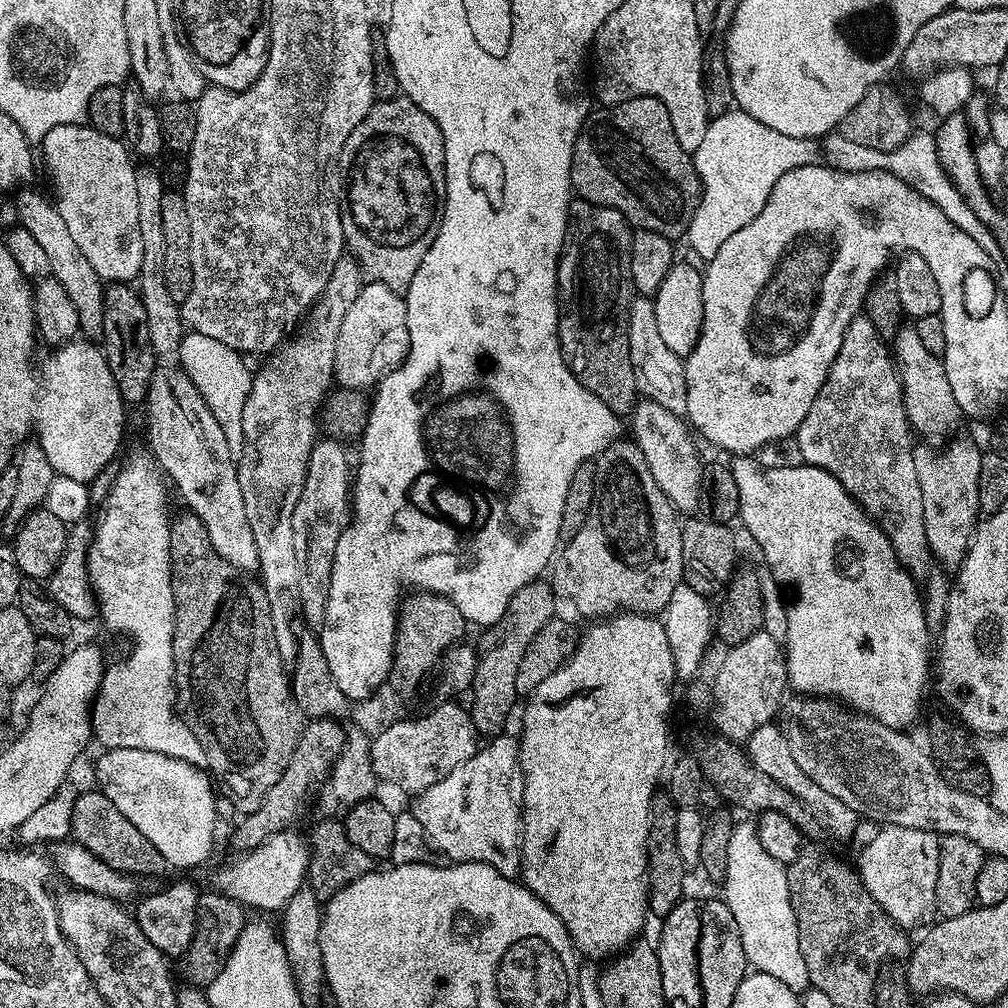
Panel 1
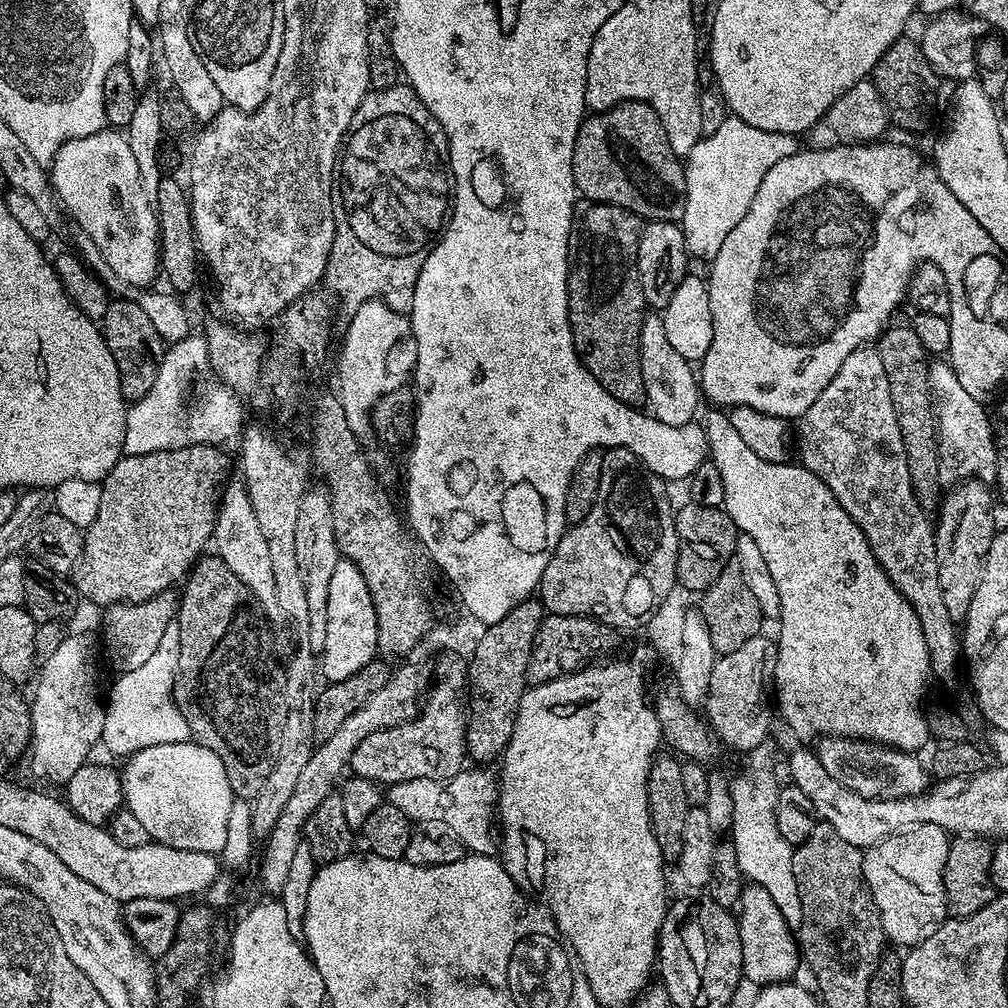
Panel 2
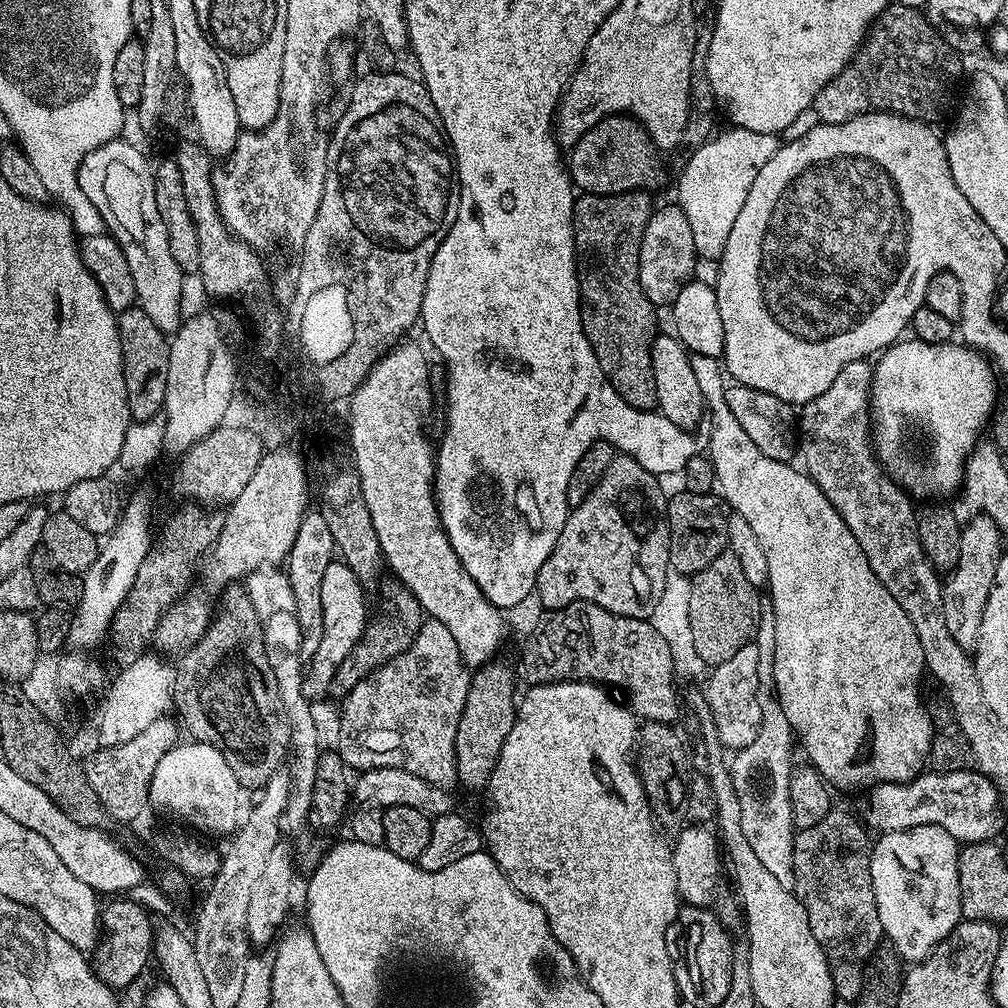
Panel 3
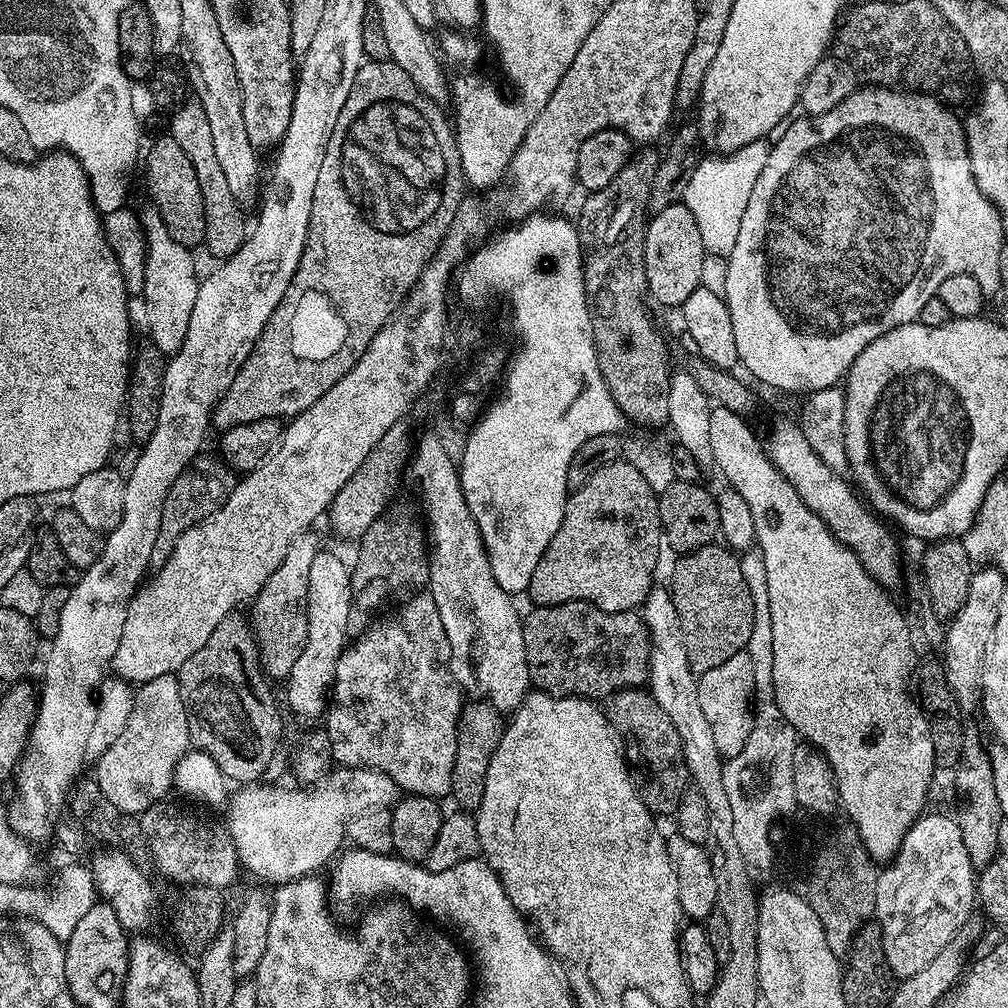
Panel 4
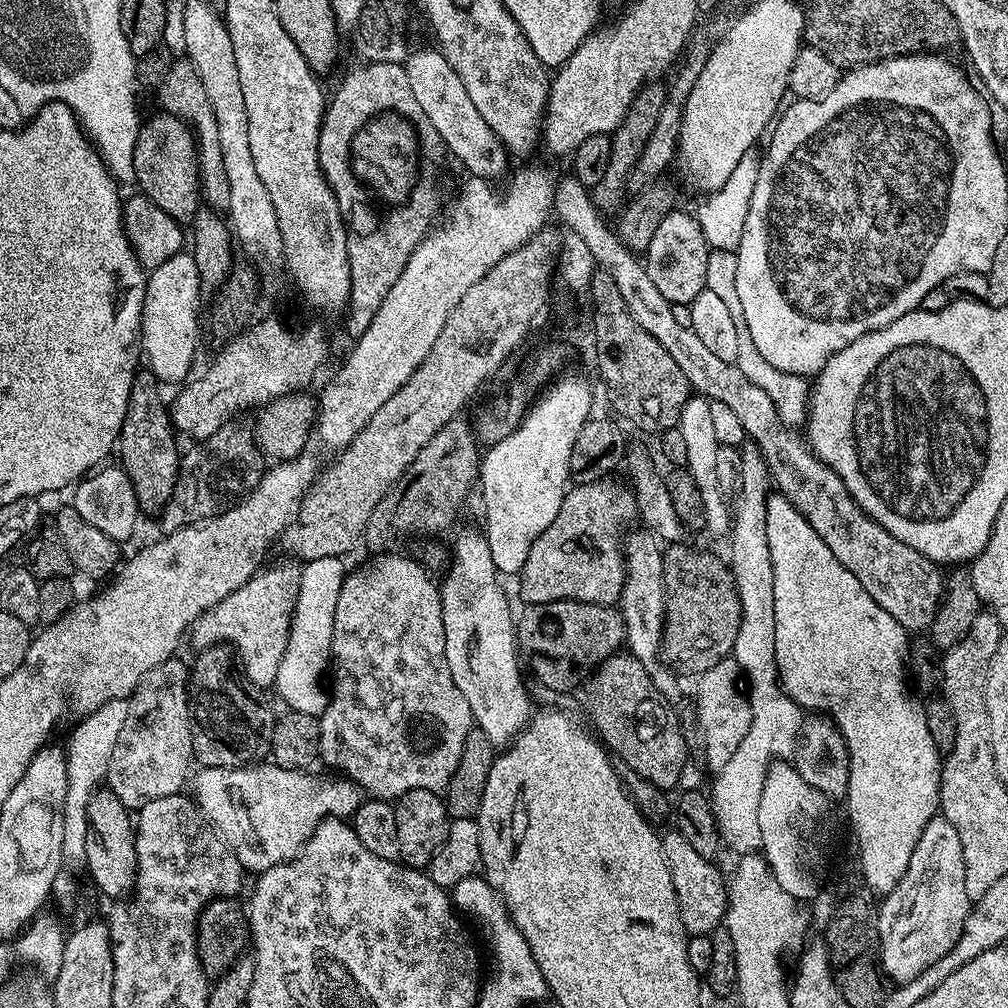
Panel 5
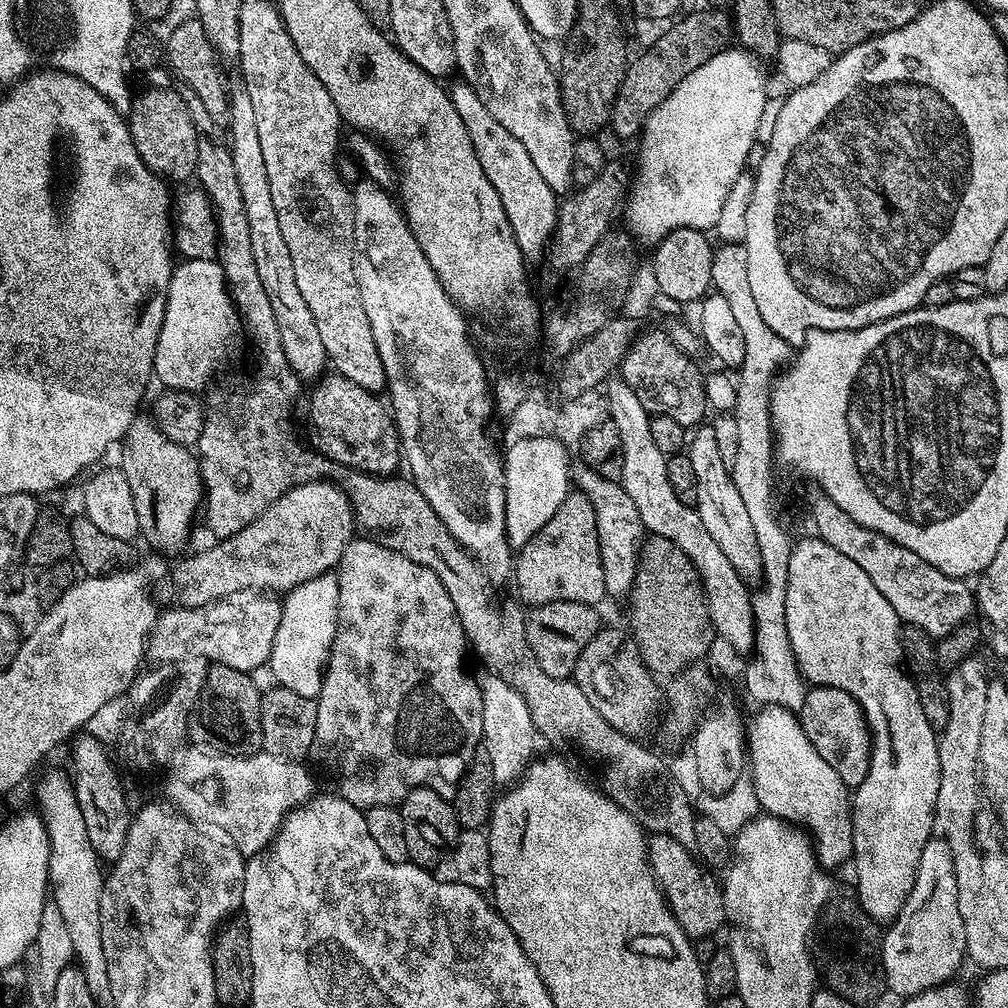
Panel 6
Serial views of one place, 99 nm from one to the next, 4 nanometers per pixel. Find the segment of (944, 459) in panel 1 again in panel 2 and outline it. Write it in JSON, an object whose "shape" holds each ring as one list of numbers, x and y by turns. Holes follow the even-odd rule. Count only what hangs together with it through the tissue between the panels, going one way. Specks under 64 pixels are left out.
{"shape":[[969,478,949,488,952,489,943,493,935,513,937,516,934,516,938,583,942,586,942,599,950,618,962,622,970,610,970,601,974,598,992,539,996,537,998,523,992,517,994,492,987,483]]}

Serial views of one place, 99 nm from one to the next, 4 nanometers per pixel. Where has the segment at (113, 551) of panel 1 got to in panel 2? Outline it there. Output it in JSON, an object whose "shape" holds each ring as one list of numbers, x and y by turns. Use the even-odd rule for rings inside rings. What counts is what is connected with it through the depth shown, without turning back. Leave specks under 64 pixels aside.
{"shape":[[169,626,162,634,162,642,158,650,154,650,154,658,146,662,138,670,117,675,116,685,112,688,112,693,107,693,106,707,104,709,104,734,102,737,103,747,108,747,110,751,121,758,128,758,134,752,138,752,146,747,152,747,160,743,182,743,189,739,190,733,186,726,186,718,178,710,178,706,172,697,172,675,178,666,178,650,180,649,180,634,175,627]]}

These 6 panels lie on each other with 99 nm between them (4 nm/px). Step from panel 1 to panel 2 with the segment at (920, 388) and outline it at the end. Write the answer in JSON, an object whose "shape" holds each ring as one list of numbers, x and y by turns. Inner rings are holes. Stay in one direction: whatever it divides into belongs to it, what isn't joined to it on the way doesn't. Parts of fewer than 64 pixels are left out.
{"shape":[[936,358,929,363,928,386,934,397,938,433,936,462,941,481,963,482,969,478,987,481,990,474,995,473,998,459,998,445,994,439,994,424,989,409,987,412,977,397,962,390,962,382,958,382,958,374,954,374,947,359]]}

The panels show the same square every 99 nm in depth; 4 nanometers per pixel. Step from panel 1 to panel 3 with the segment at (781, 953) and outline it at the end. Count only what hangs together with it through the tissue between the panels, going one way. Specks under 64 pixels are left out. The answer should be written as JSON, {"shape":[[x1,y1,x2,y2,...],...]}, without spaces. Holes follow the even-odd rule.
{"shape":[[764,602,760,605,760,621,756,627,756,634,754,637,754,643,756,649,758,650,758,706,762,710,762,722,758,726,758,738,754,738,754,742,750,742,750,746,739,749,731,757,731,766,732,766,732,776,734,790,737,791,739,805,742,808,742,831,746,834,746,839,750,842,751,849,754,850,756,857,759,857,759,861,763,863,770,870,771,874,774,874,774,877,778,878,784,887,791,889,794,885,794,874,792,873,792,838,794,835,794,825,792,822,792,811,790,810,790,778,789,774,792,773,794,767,794,759,792,760,792,744,794,748,794,733,790,722,786,718,786,714,782,710,779,700,776,698,776,683,772,677,772,667,774,666,774,614,772,613,771,603]]}

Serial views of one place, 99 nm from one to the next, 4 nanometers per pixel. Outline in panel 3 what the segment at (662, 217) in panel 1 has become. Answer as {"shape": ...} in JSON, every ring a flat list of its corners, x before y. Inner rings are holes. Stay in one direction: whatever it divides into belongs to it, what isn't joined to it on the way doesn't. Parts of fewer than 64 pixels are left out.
{"shape":[[619,114,590,126,566,156,573,185,589,196,617,196,623,192,652,190,660,180,661,153,635,117]]}

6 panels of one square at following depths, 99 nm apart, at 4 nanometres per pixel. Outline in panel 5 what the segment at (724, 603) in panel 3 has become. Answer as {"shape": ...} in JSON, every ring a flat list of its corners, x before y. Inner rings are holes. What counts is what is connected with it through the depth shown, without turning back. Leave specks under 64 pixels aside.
{"shape":[[672,542,664,552,664,646,662,656,673,672,699,678,710,666,729,659,738,638,740,625,740,598,736,589,736,577,732,569,712,552,700,548,687,548,687,543]]}

